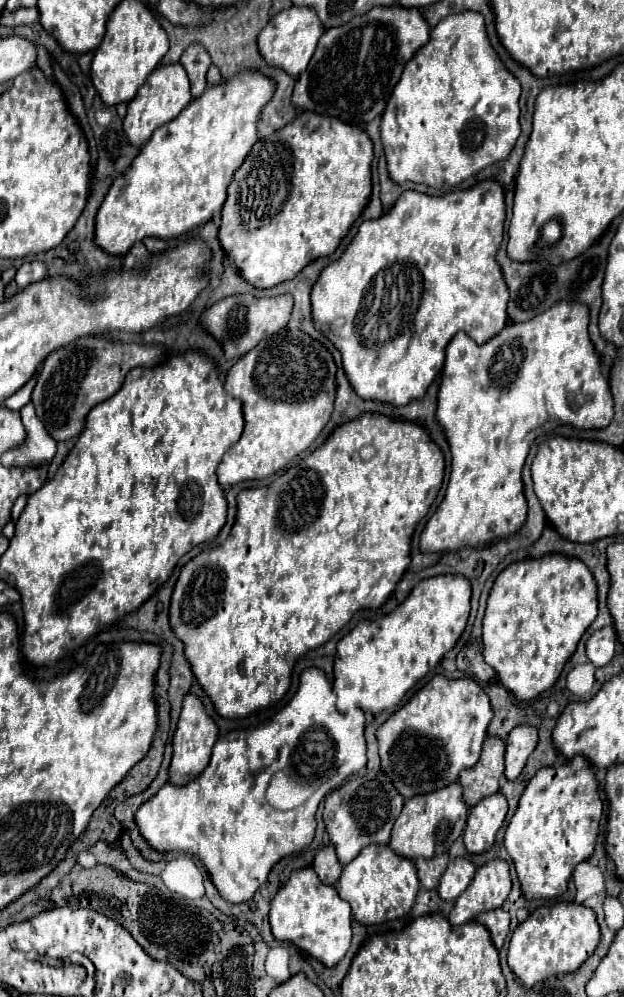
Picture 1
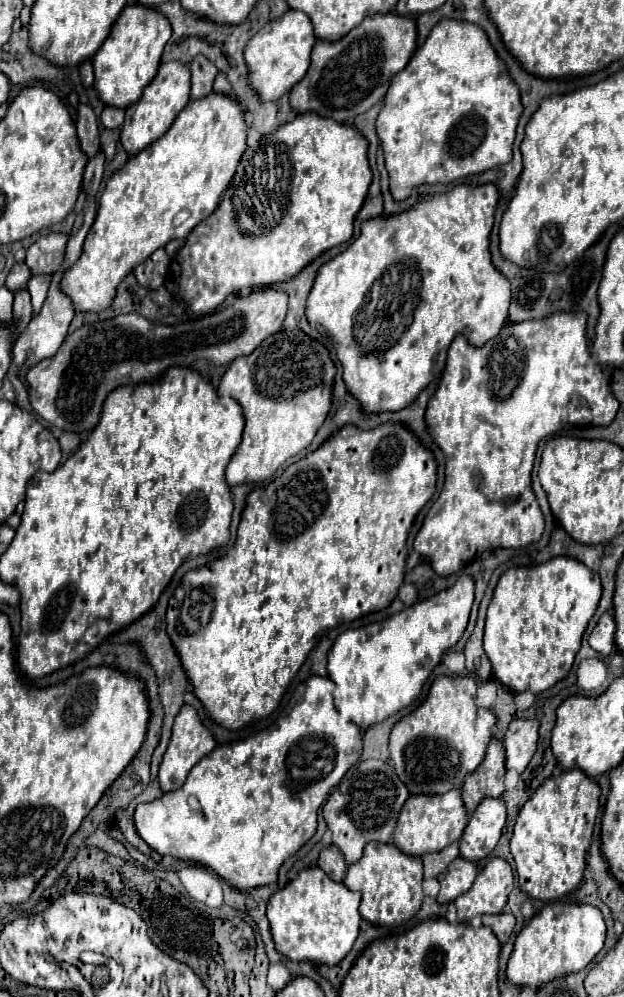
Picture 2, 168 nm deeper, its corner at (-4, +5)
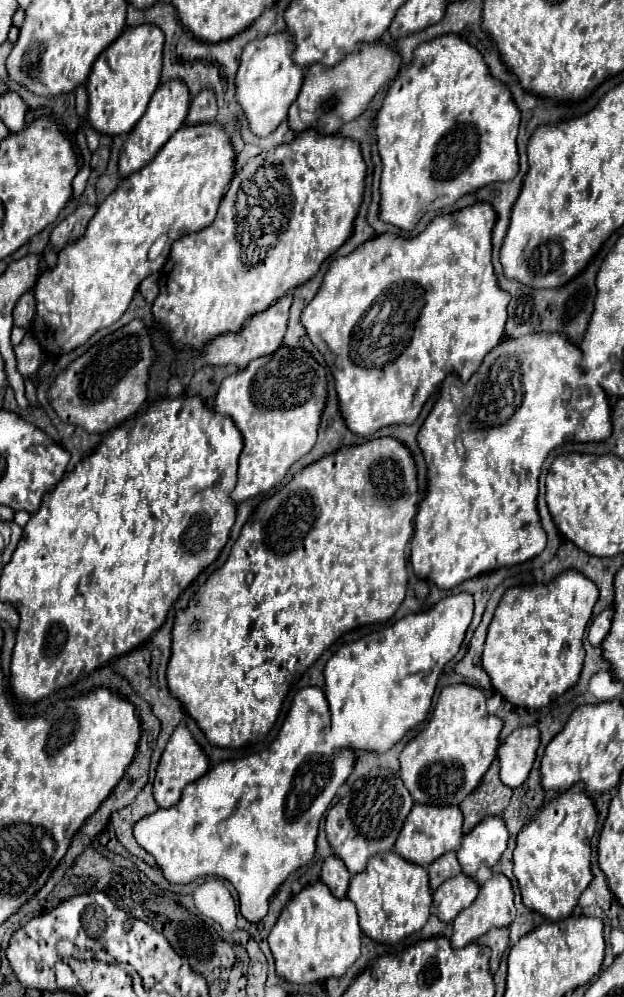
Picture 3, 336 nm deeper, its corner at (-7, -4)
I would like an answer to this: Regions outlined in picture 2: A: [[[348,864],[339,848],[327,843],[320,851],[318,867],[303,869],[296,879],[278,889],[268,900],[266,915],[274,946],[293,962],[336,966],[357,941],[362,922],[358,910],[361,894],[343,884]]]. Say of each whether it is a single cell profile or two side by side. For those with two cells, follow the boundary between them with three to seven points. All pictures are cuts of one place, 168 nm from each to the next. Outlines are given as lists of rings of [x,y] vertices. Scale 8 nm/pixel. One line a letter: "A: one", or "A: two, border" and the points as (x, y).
A: two, border (318, 867), (334, 881), (341, 882)

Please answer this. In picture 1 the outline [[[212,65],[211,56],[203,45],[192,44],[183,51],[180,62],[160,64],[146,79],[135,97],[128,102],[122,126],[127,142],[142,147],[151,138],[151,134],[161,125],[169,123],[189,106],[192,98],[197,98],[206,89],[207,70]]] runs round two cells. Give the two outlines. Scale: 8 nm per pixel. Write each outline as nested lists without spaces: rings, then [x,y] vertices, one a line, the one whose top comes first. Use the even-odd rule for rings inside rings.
[[[192,44],[183,51],[180,62],[190,81],[192,98],[197,98],[206,89],[207,70],[212,65],[211,56],[203,45]]]
[[[181,62],[160,64],[141,85],[135,97],[128,102],[126,115],[122,118],[127,142],[141,148],[158,127],[175,119],[175,116],[180,115],[191,101],[190,81]]]

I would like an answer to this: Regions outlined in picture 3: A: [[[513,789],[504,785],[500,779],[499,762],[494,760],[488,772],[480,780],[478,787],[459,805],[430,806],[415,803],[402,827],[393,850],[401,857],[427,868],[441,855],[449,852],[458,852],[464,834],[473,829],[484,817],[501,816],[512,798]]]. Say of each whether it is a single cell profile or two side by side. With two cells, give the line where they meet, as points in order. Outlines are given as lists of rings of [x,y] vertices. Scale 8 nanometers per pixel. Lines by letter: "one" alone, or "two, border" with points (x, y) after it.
A: two, border (459, 805), (462, 814), (462, 830), (465, 833)

